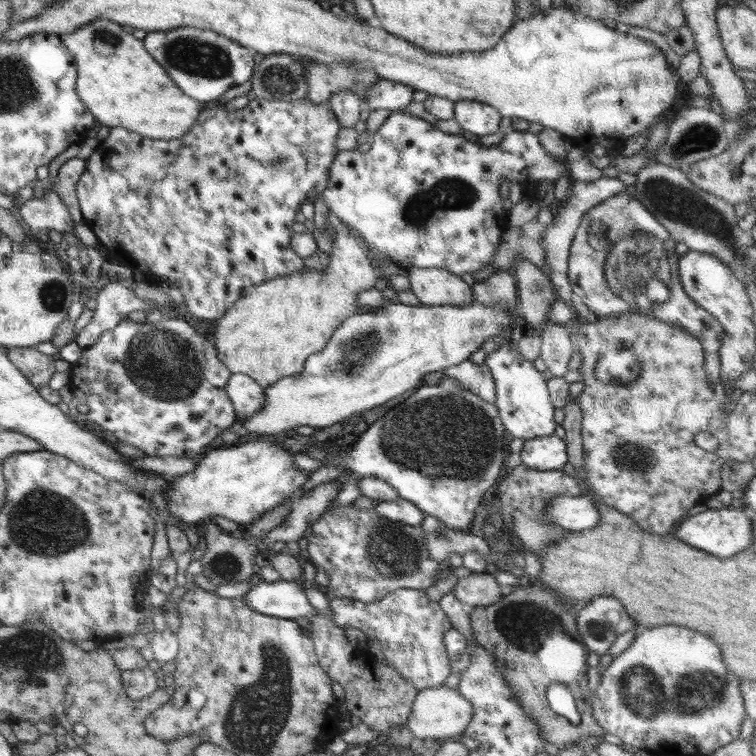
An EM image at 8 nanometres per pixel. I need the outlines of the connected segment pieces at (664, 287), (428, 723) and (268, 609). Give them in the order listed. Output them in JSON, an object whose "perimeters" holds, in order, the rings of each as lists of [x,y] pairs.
{"perimeters":[[[[627,193],[611,196],[583,214],[570,246],[568,280],[576,298],[600,319],[618,318],[632,311],[672,323],[694,334],[705,349],[704,370],[708,382],[716,384],[721,377],[718,352],[725,331],[720,321],[694,303],[682,289],[676,244],[668,230],[638,199]]],[[[443,684],[418,691],[405,724],[416,738],[449,740],[455,734],[459,735],[466,730],[466,726],[472,720],[472,714],[472,703],[460,694],[457,687],[450,688]]],[[[256,578],[254,588],[242,598],[249,608],[268,616],[288,620],[319,616],[307,600],[305,590],[295,581],[268,583]]]]}

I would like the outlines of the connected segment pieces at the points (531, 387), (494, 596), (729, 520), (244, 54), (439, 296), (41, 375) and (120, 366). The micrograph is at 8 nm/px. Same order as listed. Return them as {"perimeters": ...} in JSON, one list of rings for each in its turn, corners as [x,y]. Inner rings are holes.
{"perimeters":[[[[504,340],[498,349],[486,356],[485,365],[492,372],[496,384],[494,404],[506,432],[522,440],[554,435],[558,424],[554,419],[555,408],[547,389],[547,380],[532,366],[532,361],[526,360],[518,349]]],[[[489,573],[461,578],[452,592],[459,602],[469,608],[486,607],[503,597],[496,577]]],[[[725,506],[720,510],[707,509],[696,515],[688,515],[674,529],[673,535],[685,544],[704,553],[712,554],[718,558],[730,558],[734,554],[746,550],[752,542],[752,526],[749,518],[744,507]]],[[[190,25],[149,32],[143,43],[145,50],[156,58],[160,66],[164,66],[164,70],[182,93],[202,104],[218,101],[229,89],[250,81],[258,58],[252,50],[213,30]]],[[[416,268],[408,270],[410,290],[422,305],[468,306],[474,301],[472,286],[443,268]]],[[[10,347],[6,354],[10,362],[22,371],[36,389],[48,385],[56,371],[54,368],[56,357],[41,353],[34,347]]],[[[163,318],[158,323],[146,323],[145,322],[132,322],[130,320],[124,320],[120,322],[115,328],[103,332],[100,338],[92,346],[87,346],[83,349],[80,359],[72,365],[71,375],[69,377],[69,385],[72,391],[72,401],[68,403],[64,408],[66,415],[77,423],[85,423],[86,420],[94,422],[96,426],[104,428],[106,432],[110,432],[116,436],[118,442],[127,442],[136,446],[144,453],[150,456],[180,456],[182,458],[199,458],[200,453],[204,449],[208,449],[212,441],[217,441],[219,435],[223,430],[232,426],[235,422],[235,410],[234,406],[226,394],[225,386],[230,378],[231,372],[226,365],[217,357],[217,351],[215,344],[210,340],[204,340],[196,334],[196,330],[189,326],[184,320]],[[78,404],[87,404],[89,412],[82,414],[78,411]]]]}

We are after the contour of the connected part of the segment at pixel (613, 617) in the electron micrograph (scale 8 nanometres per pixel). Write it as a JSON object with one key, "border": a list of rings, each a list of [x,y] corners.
{"border":[[[598,596],[590,604],[579,606],[576,626],[580,642],[589,653],[595,652],[599,656],[608,653],[616,637],[636,628],[624,606],[612,596]]]}

